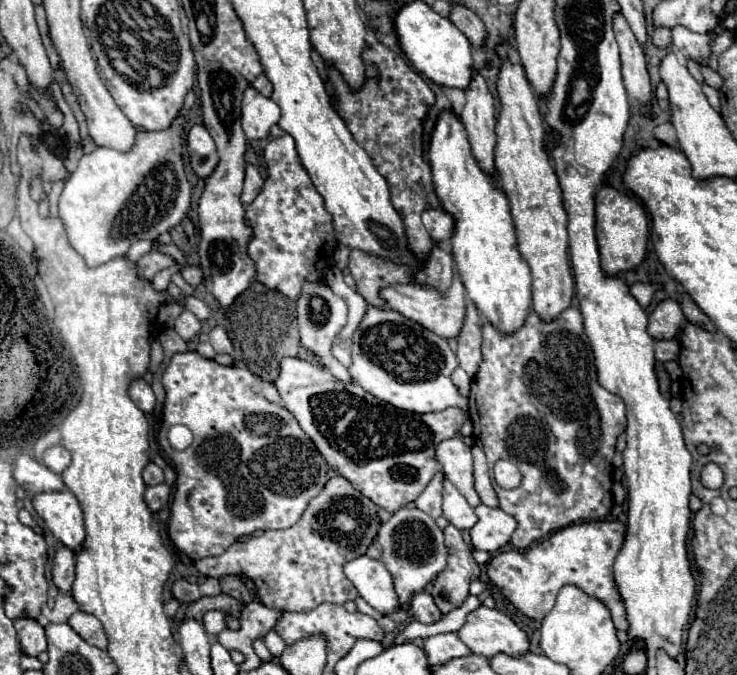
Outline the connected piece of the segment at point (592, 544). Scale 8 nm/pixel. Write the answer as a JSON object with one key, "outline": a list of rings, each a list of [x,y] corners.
{"outline":[[[617,521],[577,522],[547,539],[539,541],[527,551],[501,551],[487,565],[487,575],[491,583],[527,617],[543,621],[543,617],[553,609],[557,591],[563,585],[577,585],[587,595],[601,599],[609,609],[617,629],[629,631],[627,611],[619,595],[617,583],[613,583],[613,561],[623,545],[625,525]]]}

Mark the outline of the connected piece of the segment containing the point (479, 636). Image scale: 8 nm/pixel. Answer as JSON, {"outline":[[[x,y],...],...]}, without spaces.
{"outline":[[[481,605],[467,615],[465,625],[459,629],[459,639],[477,655],[491,659],[497,653],[511,657],[529,653],[527,633],[499,609]]]}

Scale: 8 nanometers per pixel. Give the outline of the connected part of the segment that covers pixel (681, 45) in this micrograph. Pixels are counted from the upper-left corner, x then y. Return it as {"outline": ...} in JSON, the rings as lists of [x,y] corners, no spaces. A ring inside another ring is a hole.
{"outline":[[[673,27],[673,47],[677,47],[687,59],[695,59],[701,65],[709,63],[711,41],[715,33],[691,33],[685,27]]]}

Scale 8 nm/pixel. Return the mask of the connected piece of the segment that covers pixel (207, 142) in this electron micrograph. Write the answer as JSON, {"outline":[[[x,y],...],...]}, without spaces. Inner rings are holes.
{"outline":[[[203,125],[191,127],[191,131],[187,135],[187,151],[189,151],[193,171],[201,179],[207,179],[213,173],[213,169],[217,167],[219,157],[217,157],[215,141]]]}

